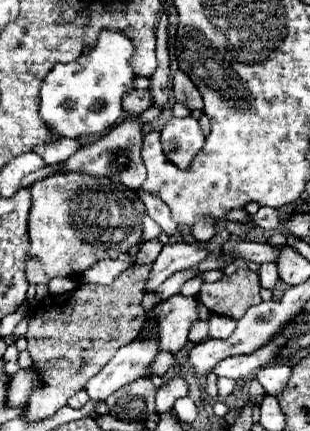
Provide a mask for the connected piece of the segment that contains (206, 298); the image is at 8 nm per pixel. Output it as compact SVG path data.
M238 269L218 283L204 283L198 299L216 315L240 319L250 305L260 299L260 279L250 269Z

